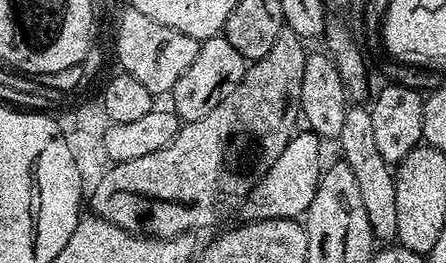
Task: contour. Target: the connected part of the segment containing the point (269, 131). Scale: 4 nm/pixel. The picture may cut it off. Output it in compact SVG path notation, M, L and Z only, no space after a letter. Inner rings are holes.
M284 26L273 41L269 54L254 61L238 86L221 103L213 106L205 118L186 121L173 142L169 142L169 146L161 146L161 150L153 150L153 154L120 164L112 163L111 169L96 182L95 189L92 192L90 189L90 211L94 215L104 216L127 232L161 240L183 238L186 232L211 228L221 223L230 212L232 214L238 209L250 191L261 182L296 131L295 120L297 124L301 116L301 78L305 78L305 62L309 55L308 49L303 48L306 48L305 41Z

